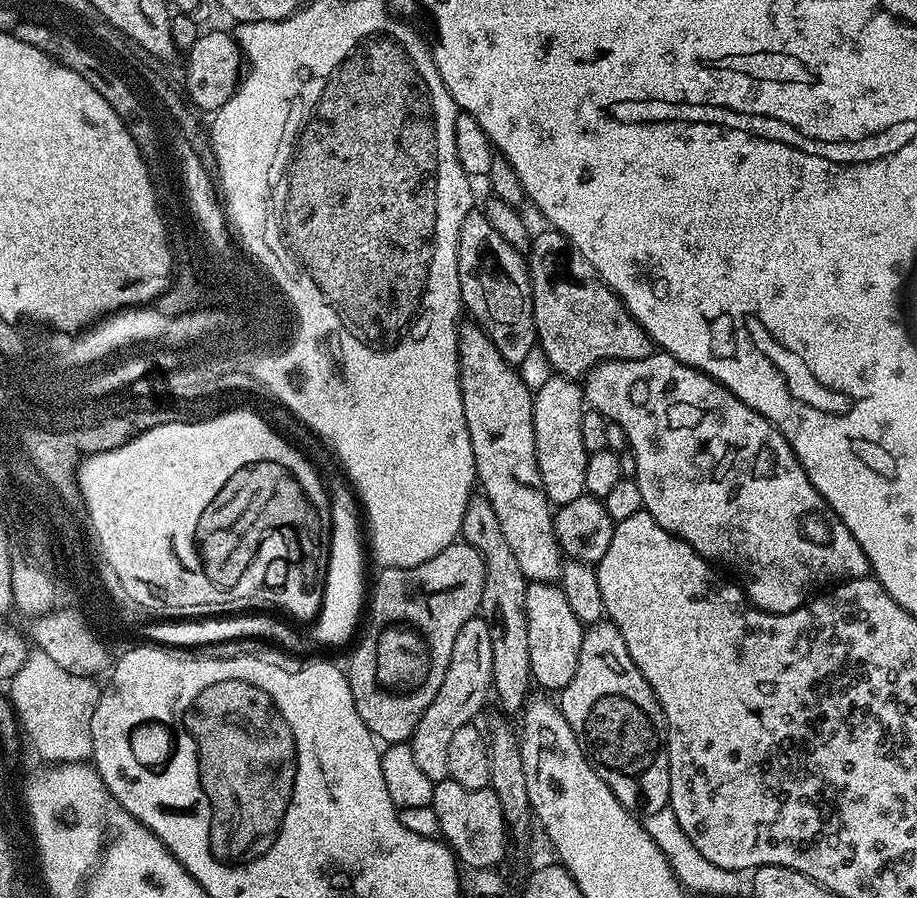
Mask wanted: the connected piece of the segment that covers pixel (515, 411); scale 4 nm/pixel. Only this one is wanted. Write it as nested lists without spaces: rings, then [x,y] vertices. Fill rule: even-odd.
[[[464,322],[460,324],[460,345],[458,346],[458,358],[460,359],[460,393],[462,394],[462,410],[464,411],[464,431],[466,433],[466,444],[467,444],[467,447],[470,449],[471,463],[472,463],[472,460],[474,463],[476,463],[476,476],[477,477],[475,476],[475,479],[478,481],[478,484],[479,484],[478,479],[480,479],[480,484],[482,487],[484,487],[484,488],[481,488],[483,495],[488,497],[490,506],[494,506],[494,514],[498,514],[498,522],[502,526],[502,534],[504,537],[506,537],[507,544],[510,545],[510,551],[512,551],[513,554],[516,556],[517,561],[518,561],[518,566],[520,569],[522,569],[522,574],[524,575],[524,577],[527,578],[527,580],[530,581],[531,583],[551,584],[553,582],[559,581],[560,571],[564,569],[565,557],[561,553],[560,544],[556,540],[556,535],[554,534],[554,526],[552,525],[554,508],[548,499],[546,490],[542,486],[542,474],[538,474],[538,458],[536,457],[536,451],[534,450],[534,414],[532,413],[532,397],[534,395],[534,392],[527,388],[526,383],[524,383],[524,381],[520,377],[519,371],[517,371],[517,369],[513,367],[513,365],[508,364],[506,362],[506,358],[502,358],[502,354],[498,354],[498,346],[494,346],[494,342],[490,342],[490,338],[488,337],[487,334],[484,333],[484,329],[481,328],[480,325],[475,322]]]

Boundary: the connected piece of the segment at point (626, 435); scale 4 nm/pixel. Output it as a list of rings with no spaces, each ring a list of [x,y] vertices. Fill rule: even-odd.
[[[656,350],[641,360],[604,360],[583,377],[582,387],[587,407],[598,410],[598,414],[602,414],[615,427],[617,424],[624,431],[621,432],[623,439],[628,441],[628,447],[634,452],[637,462],[635,482],[638,490],[642,490],[643,511],[650,513],[658,522],[658,526],[662,526],[671,536],[678,536],[686,541],[703,560],[721,560],[733,572],[732,576],[738,581],[747,599],[763,612],[793,612],[808,603],[813,595],[812,588],[823,589],[837,582],[862,580],[869,575],[868,559],[862,546],[858,546],[858,538],[854,538],[854,534],[846,530],[842,518],[838,518],[838,514],[834,514],[834,510],[825,502],[822,494],[818,494],[784,435],[765,416],[746,406],[746,402],[742,402],[730,390],[723,388],[714,377],[678,362],[666,352]]]

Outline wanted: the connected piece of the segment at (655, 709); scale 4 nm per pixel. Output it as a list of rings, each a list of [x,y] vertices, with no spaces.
[[[605,618],[597,624],[587,625],[574,678],[570,678],[565,688],[559,689],[558,696],[560,713],[570,722],[570,730],[574,730],[592,769],[606,786],[610,786],[618,802],[625,804],[629,812],[644,818],[669,807],[668,724],[664,721],[664,711],[638,666],[634,666],[634,658],[630,658],[630,650],[626,650],[626,641],[611,620]]]

